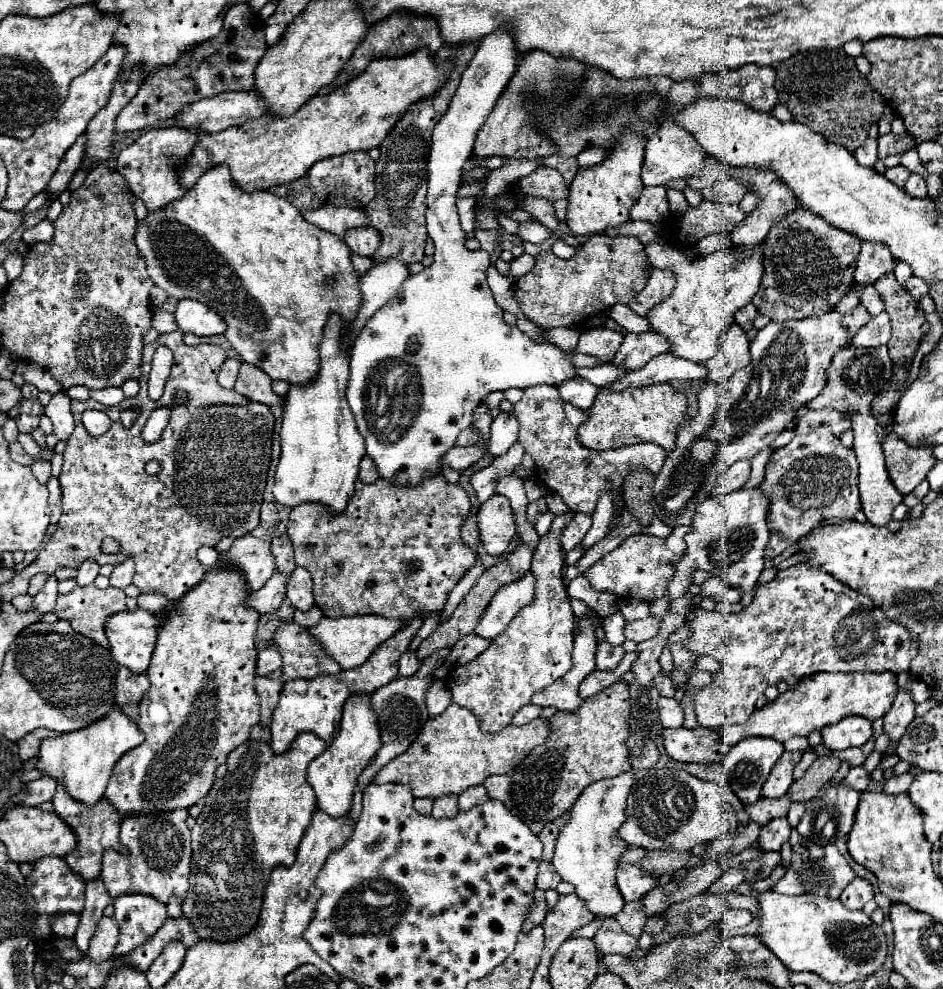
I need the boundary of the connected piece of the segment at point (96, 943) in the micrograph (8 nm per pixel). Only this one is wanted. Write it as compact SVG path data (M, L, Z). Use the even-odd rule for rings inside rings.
M103 916L97 923L97 929L91 937L87 957L93 963L103 963L113 957L113 949L119 943L119 927L113 917Z

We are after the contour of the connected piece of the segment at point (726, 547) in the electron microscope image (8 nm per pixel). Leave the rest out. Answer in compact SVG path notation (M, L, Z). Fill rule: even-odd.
M739 487L729 495L707 497L695 511L693 531L685 537L687 549L667 585L665 597L675 599L687 593L689 585L693 583L693 573L699 569L715 573L729 587L751 591L763 571L763 549L771 537L771 529L767 527L767 511L769 499L765 491L759 491L759 487Z

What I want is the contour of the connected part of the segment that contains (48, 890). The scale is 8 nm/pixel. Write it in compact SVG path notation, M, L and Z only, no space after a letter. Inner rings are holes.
M43 857L37 863L33 863L33 871L25 877L29 893L35 901L35 909L37 909L37 917L35 917L35 929L33 929L33 937L35 941L47 941L53 937L51 931L51 923L65 913L75 913L81 915L83 907L85 907L85 879L71 871L71 867L67 867L65 859L61 857Z

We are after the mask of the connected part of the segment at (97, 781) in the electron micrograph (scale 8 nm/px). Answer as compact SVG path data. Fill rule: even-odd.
M115 703L103 719L99 719L79 731L43 739L41 747L39 747L37 767L45 775L63 783L67 787L67 793L73 799L81 799L83 803L93 805L105 793L113 765L121 759L123 753L137 747L139 743L143 743L143 735L139 731L137 723L121 711L121 705Z

